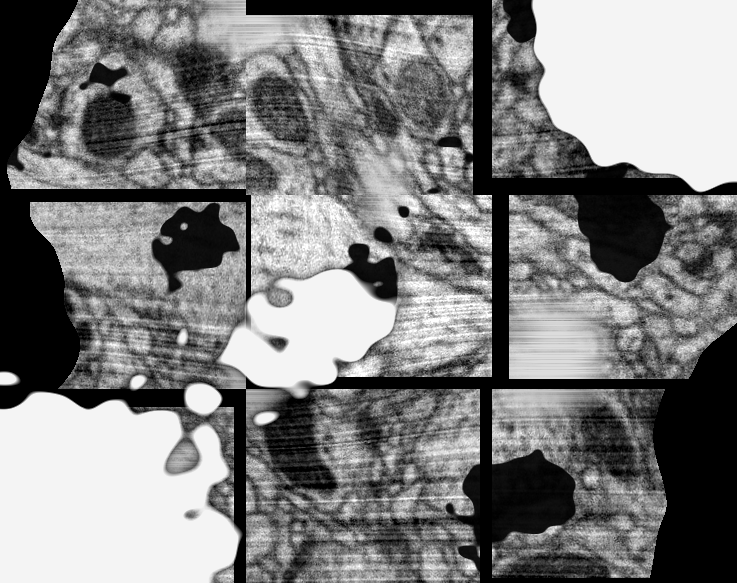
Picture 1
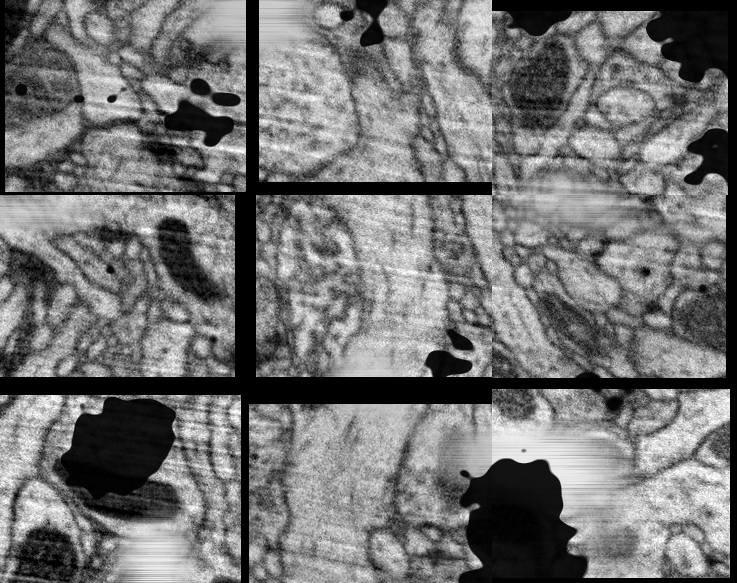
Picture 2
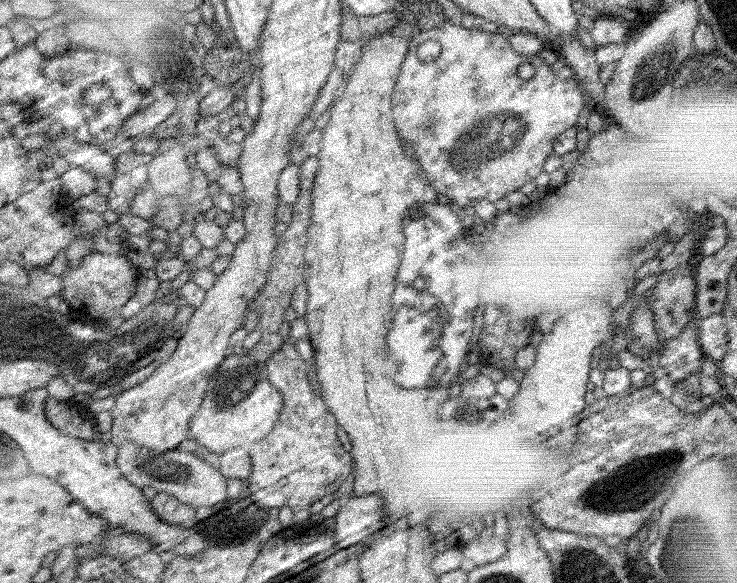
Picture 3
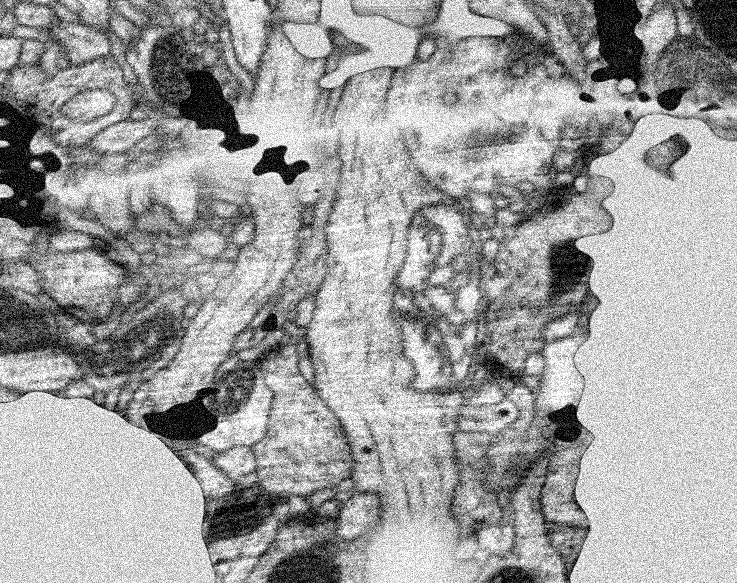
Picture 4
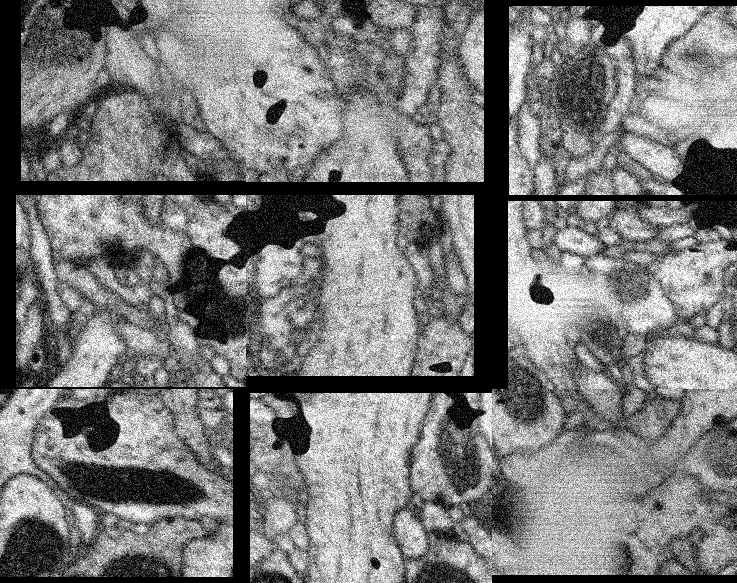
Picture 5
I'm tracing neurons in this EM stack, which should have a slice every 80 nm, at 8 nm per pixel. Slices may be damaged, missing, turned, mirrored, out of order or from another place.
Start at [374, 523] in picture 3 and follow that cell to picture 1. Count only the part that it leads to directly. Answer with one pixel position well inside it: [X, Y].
[143, 167]

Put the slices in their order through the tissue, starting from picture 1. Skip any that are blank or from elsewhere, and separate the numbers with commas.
1, 5, 2, 4, 3

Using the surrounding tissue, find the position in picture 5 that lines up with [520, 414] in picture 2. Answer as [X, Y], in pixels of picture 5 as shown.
[524, 409]

